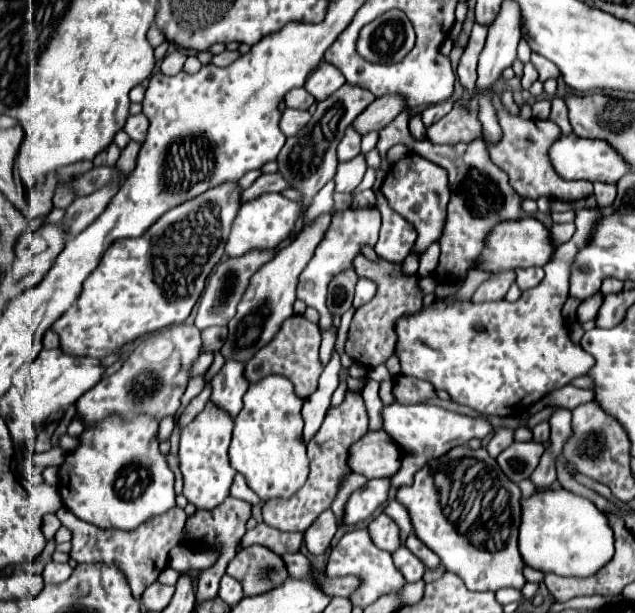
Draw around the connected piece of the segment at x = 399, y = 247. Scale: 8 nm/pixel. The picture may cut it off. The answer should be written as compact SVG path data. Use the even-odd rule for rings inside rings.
M383 195L377 197L375 207L383 215L383 227L381 227L379 241L375 245L375 253L391 263L401 263L413 251L417 231L407 219L397 217L397 213L387 205Z

